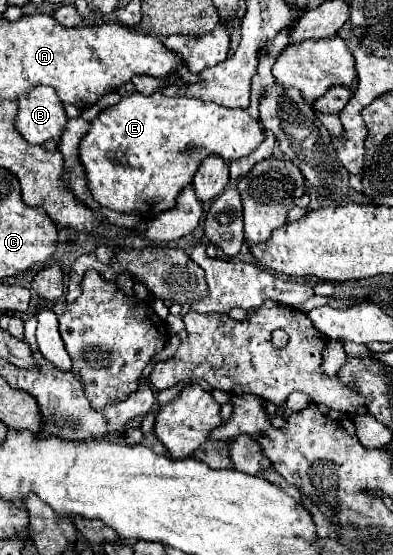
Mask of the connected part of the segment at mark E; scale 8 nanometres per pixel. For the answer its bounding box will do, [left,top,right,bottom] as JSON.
[79,92,263,220]

